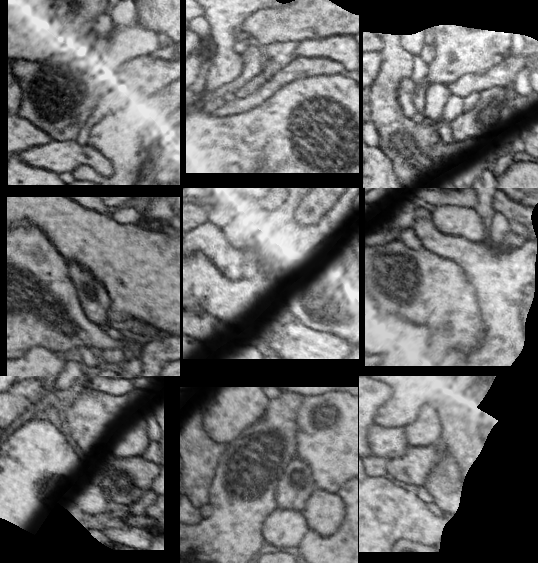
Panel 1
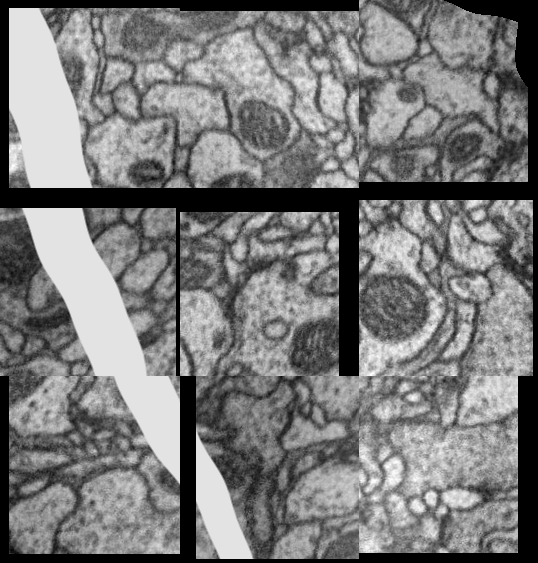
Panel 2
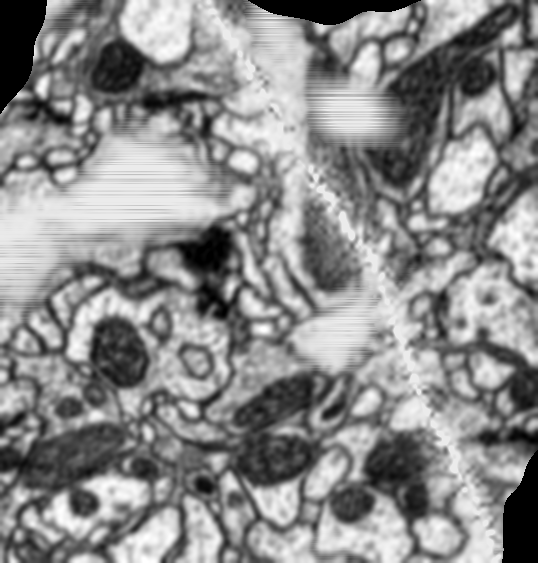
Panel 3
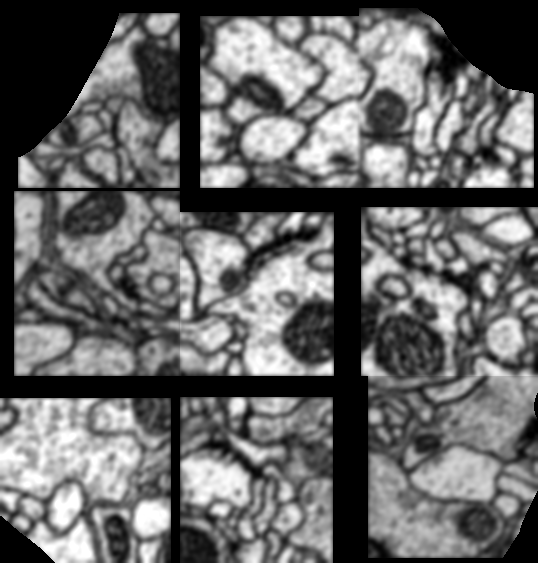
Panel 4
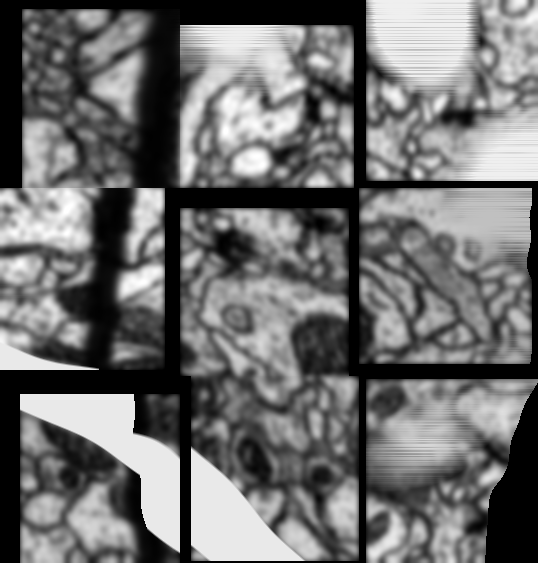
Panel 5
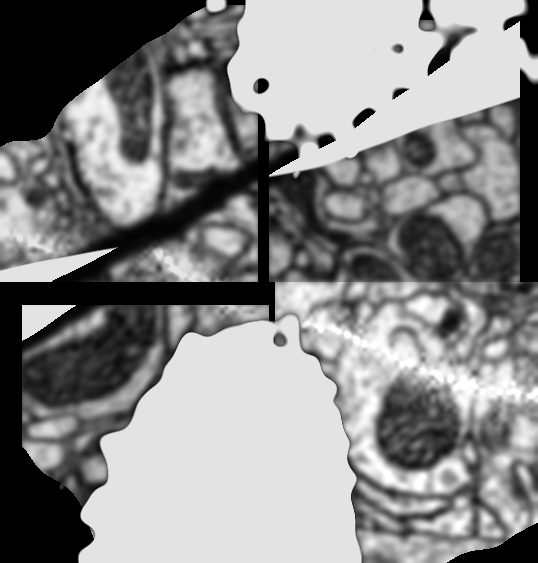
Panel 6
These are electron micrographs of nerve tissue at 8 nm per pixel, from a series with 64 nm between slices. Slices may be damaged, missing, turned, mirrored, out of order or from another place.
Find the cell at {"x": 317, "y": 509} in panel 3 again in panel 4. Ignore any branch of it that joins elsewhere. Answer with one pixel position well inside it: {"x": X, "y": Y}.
{"x": 312, "y": 107}

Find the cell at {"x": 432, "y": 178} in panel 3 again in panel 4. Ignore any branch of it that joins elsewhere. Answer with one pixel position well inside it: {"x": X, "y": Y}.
{"x": 21, "y": 349}

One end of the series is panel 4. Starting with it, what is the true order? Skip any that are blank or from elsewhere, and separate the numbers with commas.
4, 2, 1, 6, 5, 3

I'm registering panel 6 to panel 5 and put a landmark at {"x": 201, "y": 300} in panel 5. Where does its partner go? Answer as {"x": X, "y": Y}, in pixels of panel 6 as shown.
{"x": 374, "y": 318}

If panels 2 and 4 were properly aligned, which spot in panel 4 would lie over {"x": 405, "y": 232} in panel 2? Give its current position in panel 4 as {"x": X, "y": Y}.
{"x": 454, "y": 291}

